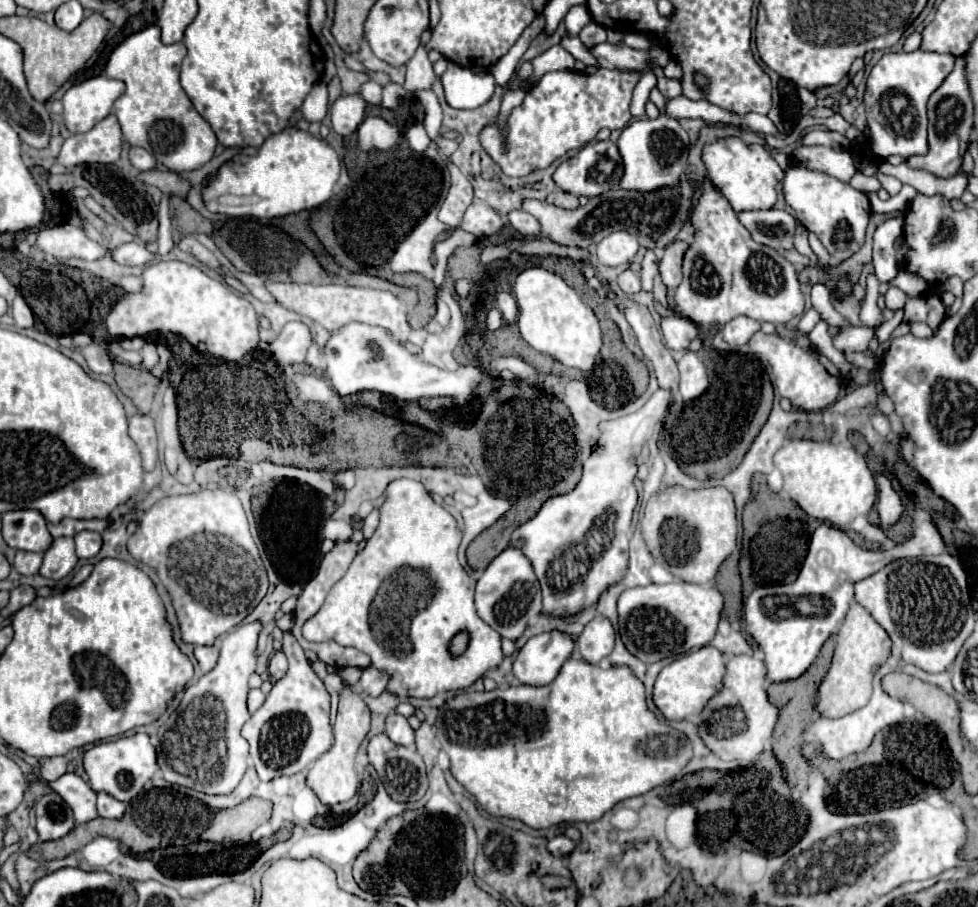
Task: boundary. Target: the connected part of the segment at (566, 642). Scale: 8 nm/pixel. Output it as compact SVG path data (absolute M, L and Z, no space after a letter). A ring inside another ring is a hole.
M558 630L530 638L514 660L514 676L520 684L544 686L560 672L574 650L574 638Z

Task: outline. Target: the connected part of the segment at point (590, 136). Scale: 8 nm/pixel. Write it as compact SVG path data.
M598 68L596 74L584 76L574 70L558 70L558 72L546 72L538 82L530 86L526 92L526 98L520 106L516 106L506 124L506 154L502 154L502 134L498 128L498 122L488 122L480 130L480 144L488 152L488 156L502 168L506 176L526 176L536 168L550 166L556 158L564 156L568 150L582 148L588 142L596 138L596 134L602 128L618 130L628 124L628 106L632 100L632 90L640 80L640 72L618 72L618 70L606 70Z

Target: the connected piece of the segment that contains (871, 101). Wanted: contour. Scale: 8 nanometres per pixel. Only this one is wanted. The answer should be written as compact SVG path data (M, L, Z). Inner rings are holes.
M914 50L914 52L888 52L880 58L880 62L872 68L864 104L868 118L868 142L866 154L874 154L876 158L902 156L908 158L912 154L924 154L928 148L926 142L926 102L930 94L944 82L944 78L954 68L954 56Z

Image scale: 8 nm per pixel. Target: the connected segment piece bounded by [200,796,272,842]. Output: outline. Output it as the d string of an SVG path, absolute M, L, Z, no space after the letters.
M252 796L234 808L216 812L212 826L200 838L210 842L250 842L252 830L270 816L272 802Z

